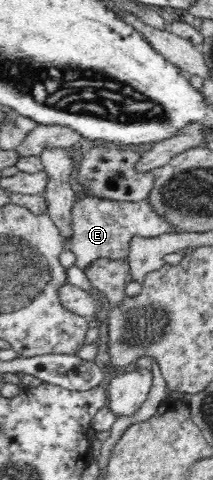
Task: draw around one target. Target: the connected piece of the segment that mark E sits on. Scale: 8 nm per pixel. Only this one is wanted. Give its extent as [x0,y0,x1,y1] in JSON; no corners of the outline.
[63,195,175,270]

